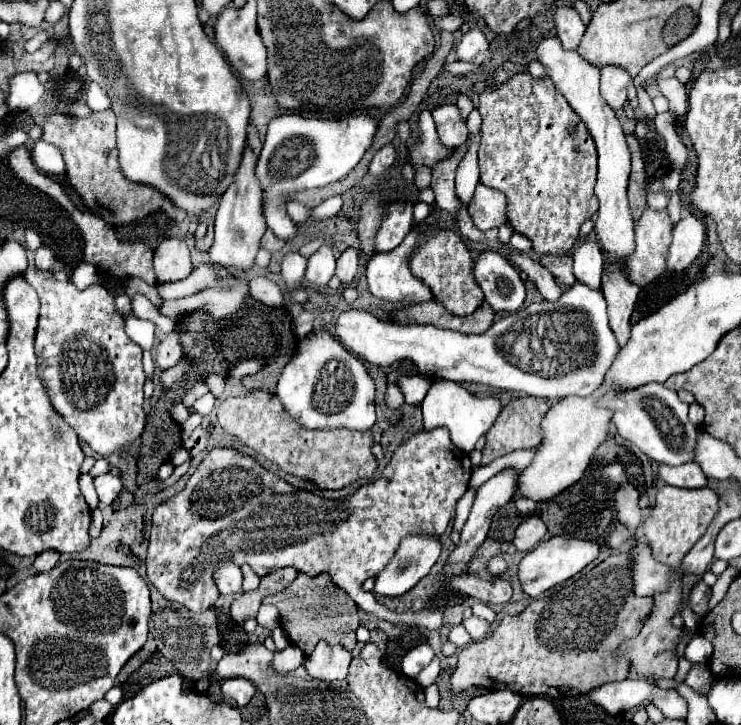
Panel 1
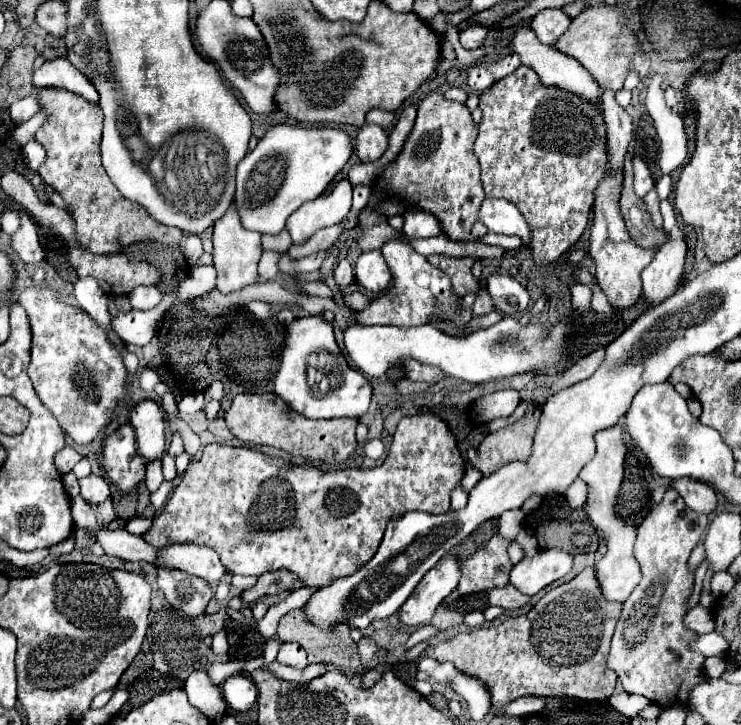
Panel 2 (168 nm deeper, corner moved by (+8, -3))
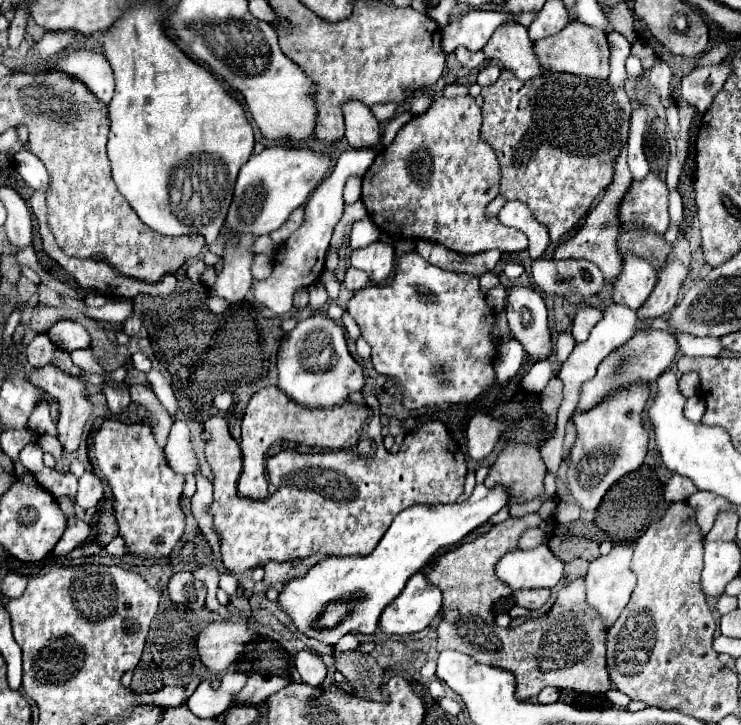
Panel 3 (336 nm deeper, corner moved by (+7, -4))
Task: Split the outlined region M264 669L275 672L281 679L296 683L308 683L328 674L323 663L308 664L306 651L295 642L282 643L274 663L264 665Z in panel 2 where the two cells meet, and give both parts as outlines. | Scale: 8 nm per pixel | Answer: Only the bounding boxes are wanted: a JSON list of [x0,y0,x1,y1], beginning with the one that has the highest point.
[[276,642,308,668],[264,660,328,683]]

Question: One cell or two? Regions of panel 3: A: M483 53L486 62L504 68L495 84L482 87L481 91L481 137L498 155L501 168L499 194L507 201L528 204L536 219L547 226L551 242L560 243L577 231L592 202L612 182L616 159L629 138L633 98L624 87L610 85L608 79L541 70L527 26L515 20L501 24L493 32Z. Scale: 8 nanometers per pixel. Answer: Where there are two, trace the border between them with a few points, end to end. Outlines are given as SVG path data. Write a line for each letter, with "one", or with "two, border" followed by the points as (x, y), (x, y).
A: two, border (504, 69), (509, 70), (517, 78), (523, 80), (543, 72)

